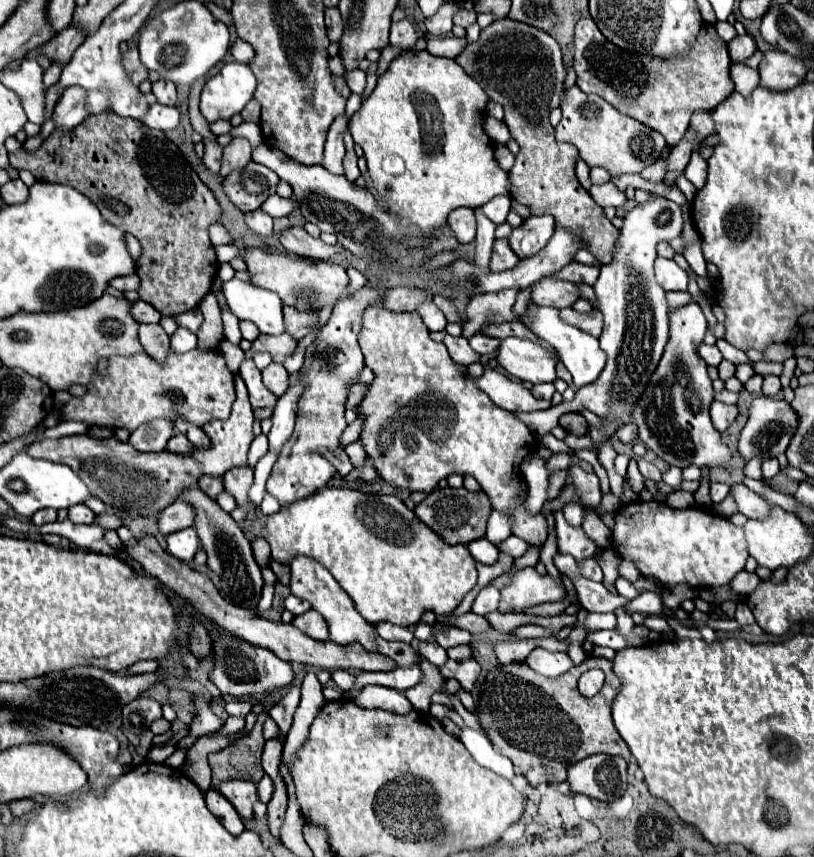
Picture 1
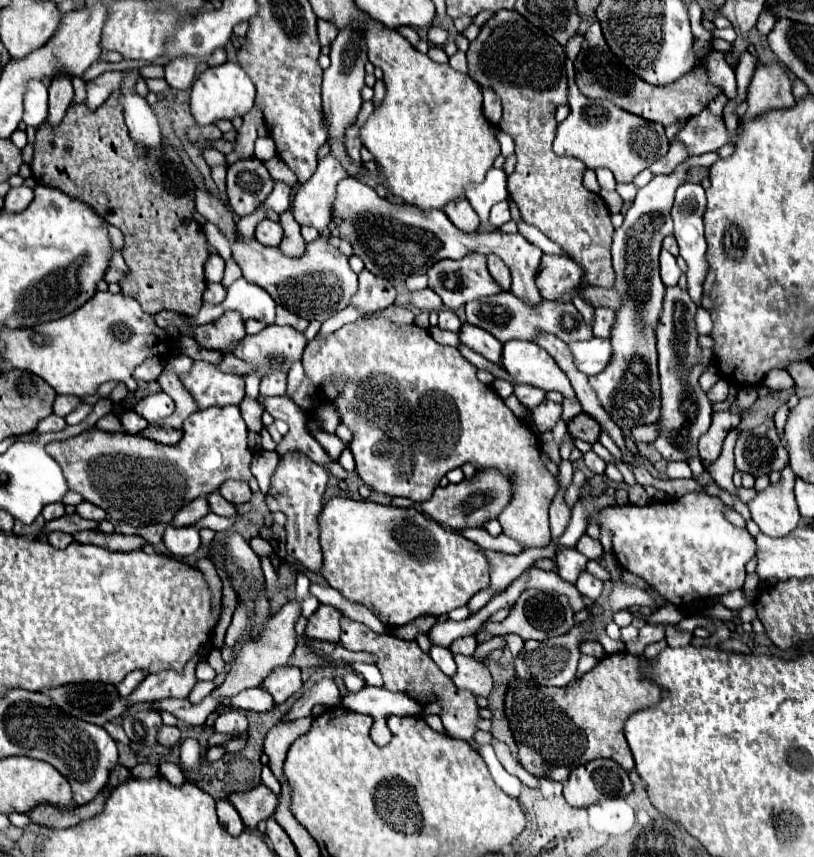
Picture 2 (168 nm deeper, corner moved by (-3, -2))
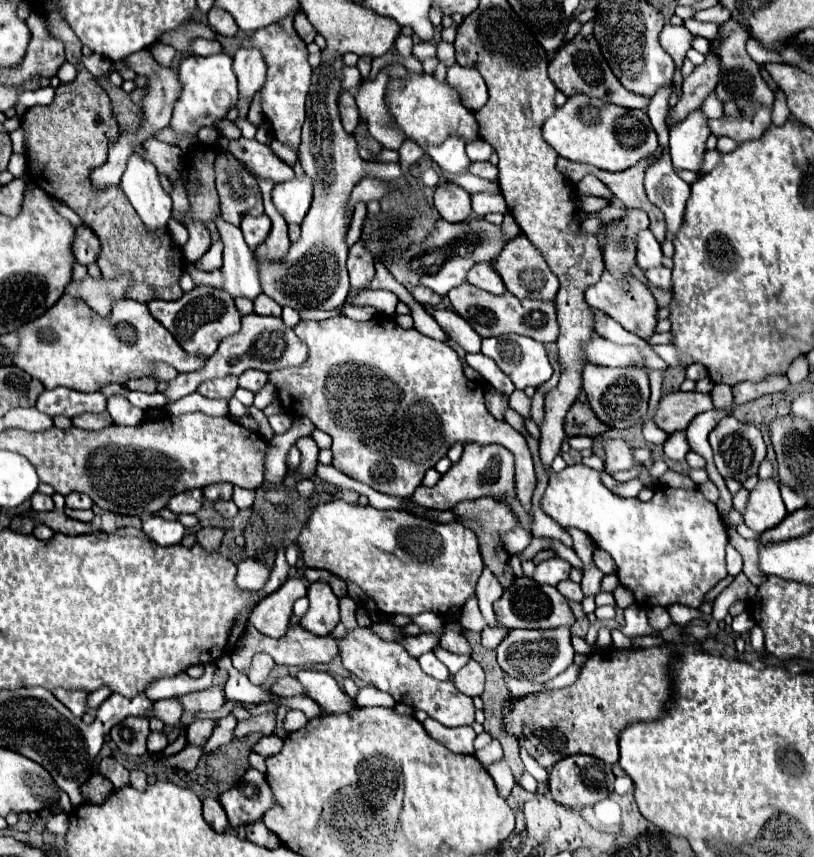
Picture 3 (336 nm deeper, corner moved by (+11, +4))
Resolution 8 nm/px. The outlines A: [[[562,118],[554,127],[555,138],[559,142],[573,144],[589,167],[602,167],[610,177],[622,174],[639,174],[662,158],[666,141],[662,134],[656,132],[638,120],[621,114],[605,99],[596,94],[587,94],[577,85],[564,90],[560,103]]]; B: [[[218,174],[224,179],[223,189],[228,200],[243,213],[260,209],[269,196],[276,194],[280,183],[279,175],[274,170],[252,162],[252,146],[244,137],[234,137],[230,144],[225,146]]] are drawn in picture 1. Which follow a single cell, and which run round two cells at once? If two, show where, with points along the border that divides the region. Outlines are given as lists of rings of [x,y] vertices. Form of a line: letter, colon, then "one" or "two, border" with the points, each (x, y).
A: one
B: two, border (251, 161), (243, 167), (233, 170), (224, 179)

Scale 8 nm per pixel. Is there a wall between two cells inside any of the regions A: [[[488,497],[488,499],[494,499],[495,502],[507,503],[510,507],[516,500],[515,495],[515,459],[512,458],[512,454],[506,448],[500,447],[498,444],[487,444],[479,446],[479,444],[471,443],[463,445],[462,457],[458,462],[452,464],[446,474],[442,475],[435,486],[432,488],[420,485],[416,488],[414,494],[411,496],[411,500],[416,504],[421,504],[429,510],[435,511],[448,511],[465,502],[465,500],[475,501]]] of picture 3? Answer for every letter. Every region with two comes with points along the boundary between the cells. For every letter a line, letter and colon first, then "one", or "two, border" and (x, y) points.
A: one

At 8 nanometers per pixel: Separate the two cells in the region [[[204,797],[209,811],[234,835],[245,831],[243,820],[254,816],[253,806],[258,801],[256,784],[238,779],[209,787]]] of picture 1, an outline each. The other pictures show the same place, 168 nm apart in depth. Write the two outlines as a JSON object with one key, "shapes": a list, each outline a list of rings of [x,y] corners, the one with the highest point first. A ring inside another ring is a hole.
{"shapes":[[[[231,779],[218,783],[215,789],[237,809],[241,819],[249,819],[254,816],[253,806],[258,801],[256,784],[249,781]]],[[[209,787],[204,792],[204,797],[209,811],[221,821],[221,824],[223,824],[223,827],[228,832],[238,835],[245,831],[246,828],[243,825],[244,819],[241,819],[240,814],[237,813],[237,809],[225,799],[225,796],[217,792],[214,787]]]]}

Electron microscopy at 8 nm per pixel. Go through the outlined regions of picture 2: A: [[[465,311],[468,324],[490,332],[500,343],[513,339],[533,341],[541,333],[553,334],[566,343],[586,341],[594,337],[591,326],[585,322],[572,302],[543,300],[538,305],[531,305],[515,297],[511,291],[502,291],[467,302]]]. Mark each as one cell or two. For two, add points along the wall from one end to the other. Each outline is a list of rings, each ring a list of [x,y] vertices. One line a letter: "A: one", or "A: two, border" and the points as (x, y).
A: one

